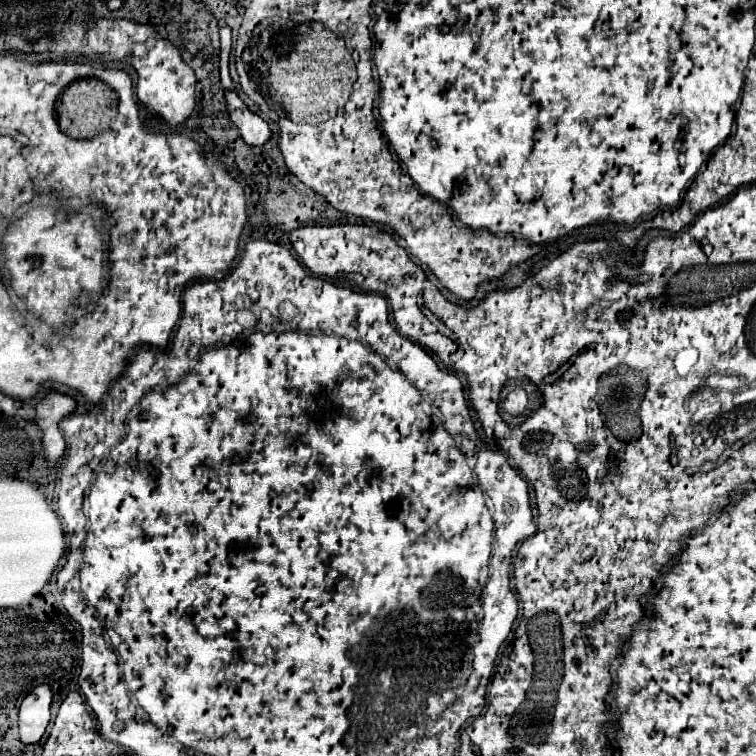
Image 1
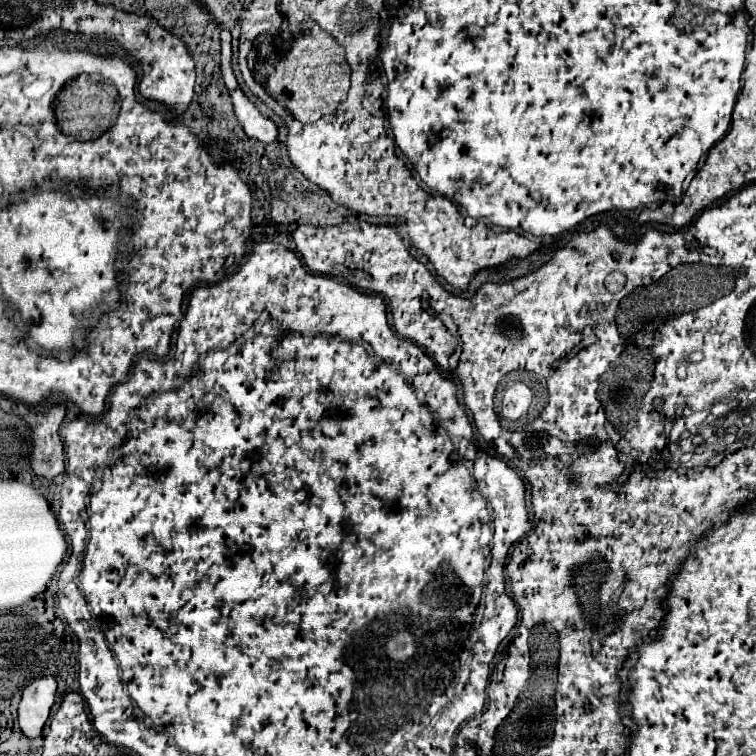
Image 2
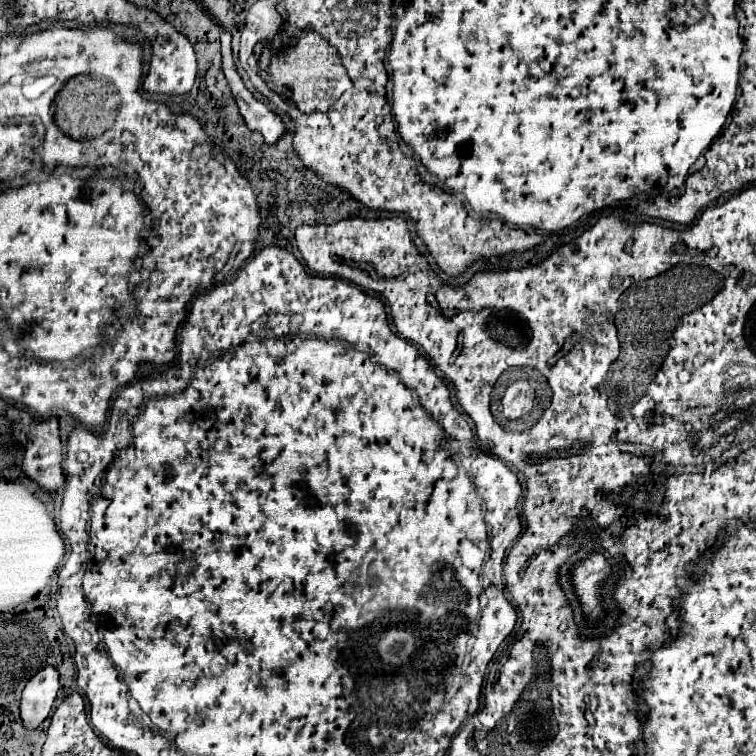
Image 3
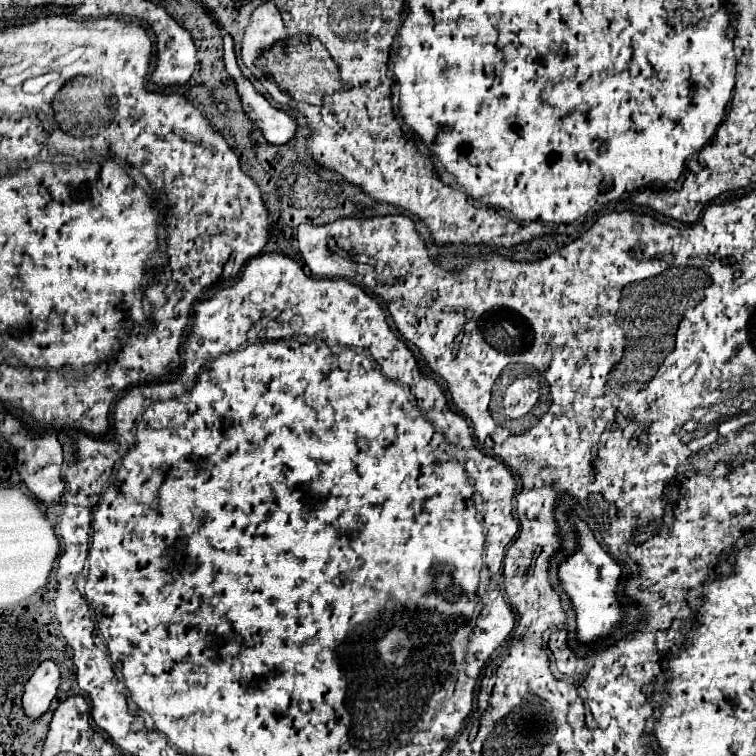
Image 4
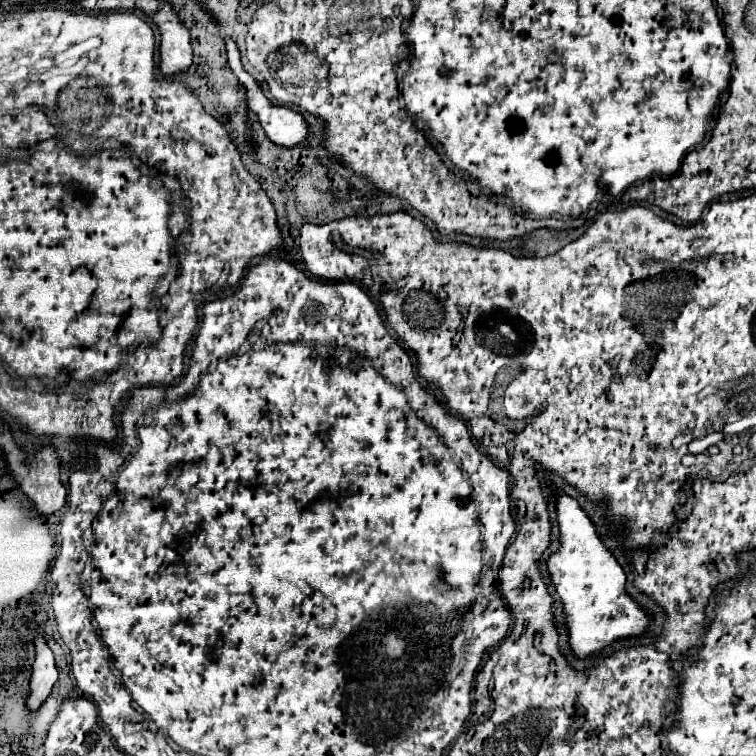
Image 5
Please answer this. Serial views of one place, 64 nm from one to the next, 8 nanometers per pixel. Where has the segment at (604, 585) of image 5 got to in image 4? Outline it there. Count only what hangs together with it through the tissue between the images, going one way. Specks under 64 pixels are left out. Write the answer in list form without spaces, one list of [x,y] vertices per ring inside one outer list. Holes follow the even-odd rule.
[[[568,516],[568,520],[576,526],[578,532],[578,550],[566,558],[566,562],[560,564],[560,580],[566,590],[566,594],[572,600],[572,606],[576,610],[576,622],[578,622],[578,638],[582,644],[592,644],[594,640],[606,638],[616,624],[622,618],[620,604],[616,600],[616,584],[620,578],[620,566],[602,550],[602,546],[596,542],[590,528],[576,516]]]

